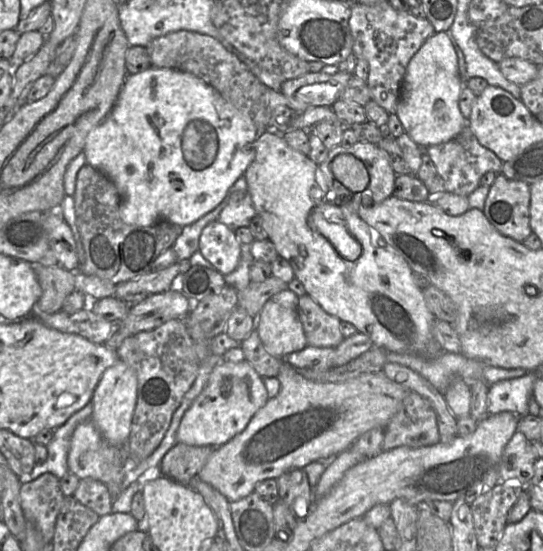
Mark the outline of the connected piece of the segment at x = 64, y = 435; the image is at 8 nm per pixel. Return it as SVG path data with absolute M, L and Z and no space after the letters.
M92 400L54 430L52 439L45 446L47 458L42 463L35 463L31 473L25 478L20 478L21 483L34 480L47 472L54 474L59 479L67 474L69 471L67 459L72 435L75 428L88 419L92 419Z

